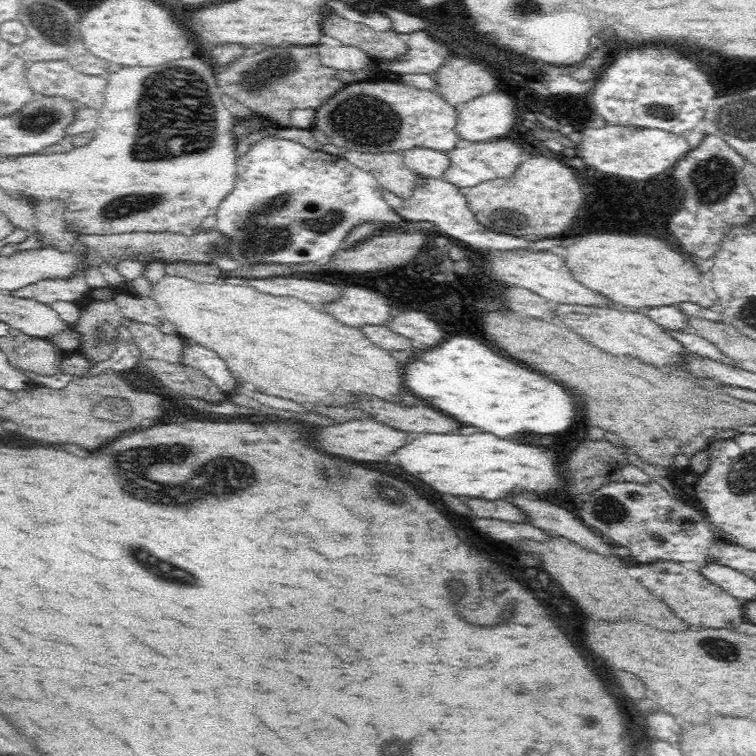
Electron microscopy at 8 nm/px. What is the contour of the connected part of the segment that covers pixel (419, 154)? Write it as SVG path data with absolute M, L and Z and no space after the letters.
M414 148L400 153L403 166L418 177L440 178L448 164L445 153L430 148Z

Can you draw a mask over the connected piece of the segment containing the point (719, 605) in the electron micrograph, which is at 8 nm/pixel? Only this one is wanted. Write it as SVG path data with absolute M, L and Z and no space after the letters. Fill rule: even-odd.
M655 561L655 563L628 568L628 574L636 578L654 598L658 598L662 604L666 604L678 618L682 618L686 624L698 626L698 628L728 628L736 629L744 622L743 604L715 584L708 584L705 578L683 567L681 564ZM700 606L700 608L690 608Z

